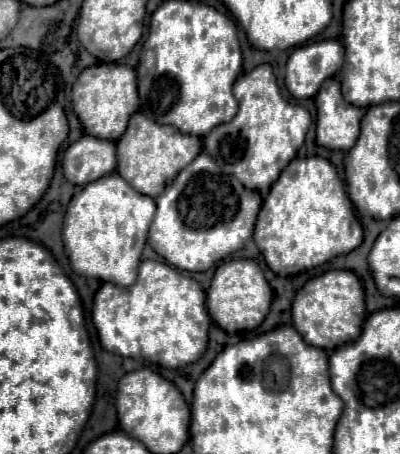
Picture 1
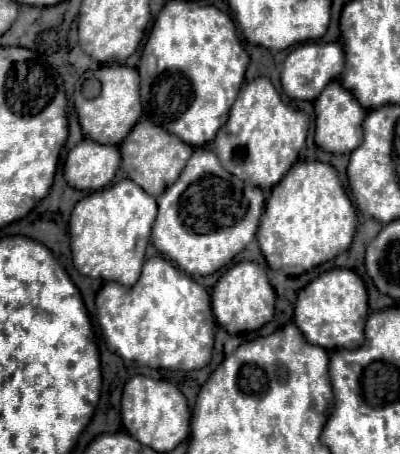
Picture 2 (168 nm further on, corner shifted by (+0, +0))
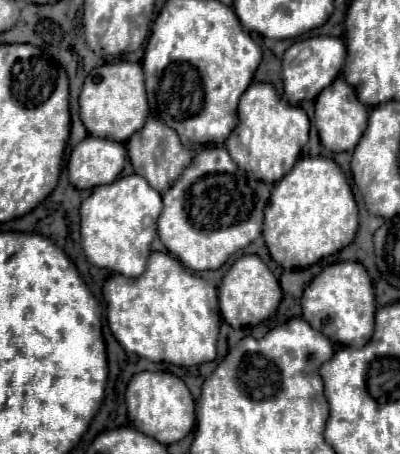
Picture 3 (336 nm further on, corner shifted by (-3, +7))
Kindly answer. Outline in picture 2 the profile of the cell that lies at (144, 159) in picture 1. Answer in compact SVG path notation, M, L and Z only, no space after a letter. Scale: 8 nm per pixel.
M147 120L135 124L135 128L129 132L127 140L123 140L119 148L123 160L121 166L127 172L127 176L151 196L159 196L167 186L171 186L179 178L179 172L185 168L193 152L189 144L183 144L183 140L179 140L177 136L171 136L171 132L163 132L163 128Z

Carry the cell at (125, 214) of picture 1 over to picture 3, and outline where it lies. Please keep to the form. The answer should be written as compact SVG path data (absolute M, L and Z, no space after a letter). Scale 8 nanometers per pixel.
M140 175L120 177L110 185L100 185L80 205L82 251L88 263L110 269L126 277L140 277L156 235L156 219L162 213L162 197Z

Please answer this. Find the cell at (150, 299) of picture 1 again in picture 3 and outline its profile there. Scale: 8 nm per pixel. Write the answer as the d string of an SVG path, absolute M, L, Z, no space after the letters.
M152 253L146 271L136 279L112 275L102 293L110 331L124 351L184 367L216 359L216 339L222 323L216 287L182 267L168 253Z

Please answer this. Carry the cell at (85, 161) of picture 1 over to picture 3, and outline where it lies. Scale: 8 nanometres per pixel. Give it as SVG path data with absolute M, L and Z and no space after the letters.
M88 135L68 159L70 183L78 189L92 189L118 179L126 161L126 147L118 141Z

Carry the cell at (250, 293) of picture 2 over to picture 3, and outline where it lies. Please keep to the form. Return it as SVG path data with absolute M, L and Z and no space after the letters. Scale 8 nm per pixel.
M244 255L236 259L230 271L224 275L222 285L218 289L222 317L234 329L244 325L256 325L268 319L270 315L276 313L280 299L282 299L282 289L278 285L278 279L272 275L272 271L266 267L266 263L258 255Z

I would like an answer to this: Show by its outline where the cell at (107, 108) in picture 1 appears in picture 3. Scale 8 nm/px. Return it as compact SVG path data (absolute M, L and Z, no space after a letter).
M116 61L90 71L80 91L80 119L90 135L112 141L128 141L132 133L140 131L148 117L148 103L144 91L144 73L140 63Z

